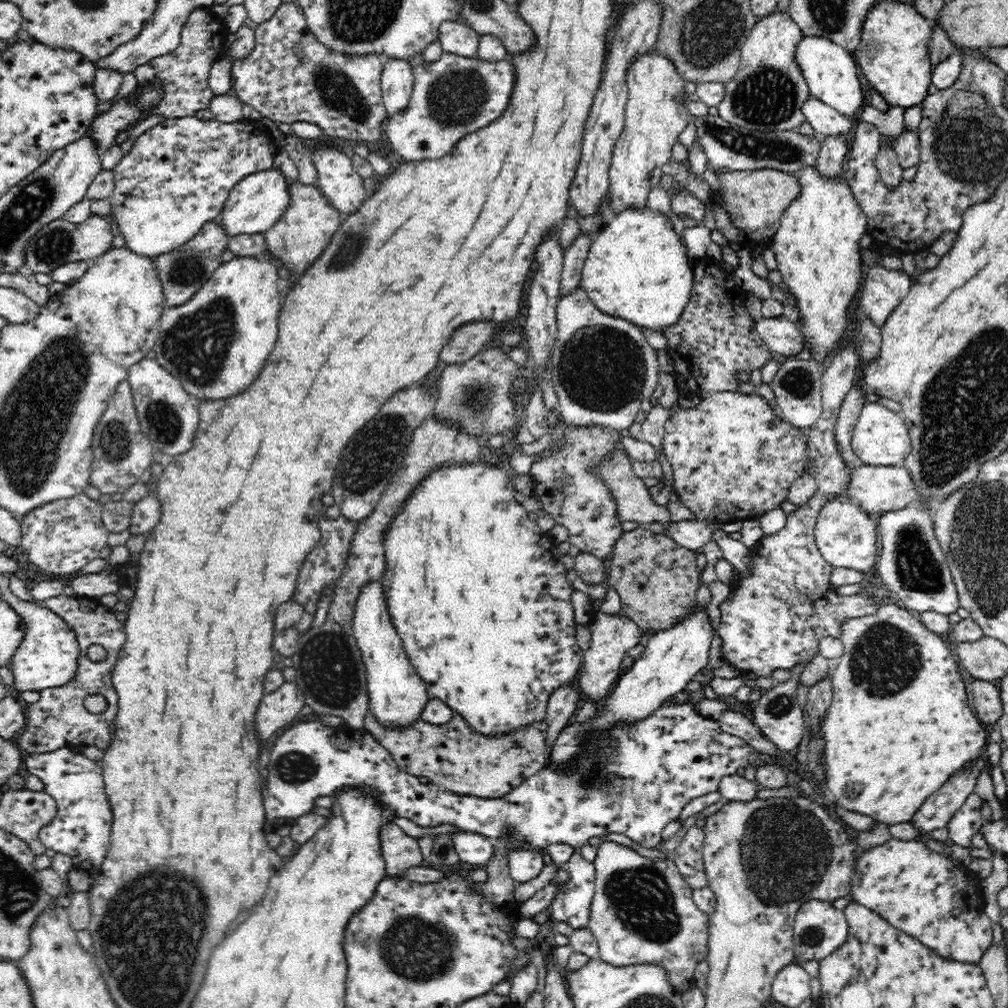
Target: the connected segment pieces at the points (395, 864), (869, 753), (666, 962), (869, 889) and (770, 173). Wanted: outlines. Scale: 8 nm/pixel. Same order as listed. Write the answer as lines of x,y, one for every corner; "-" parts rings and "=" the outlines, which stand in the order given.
385,824
378,834
385,869
390,877
402,876
405,870
418,867
423,860
416,837
406,835
400,826
=
897,603
879,604
878,610
872,614
846,618
840,624
839,639
844,644
845,651
836,668
832,670
833,698
819,727
824,742
824,752
822,752
820,762
826,770
826,788
834,794
837,804
848,811
869,816
885,825
911,822
912,816
918,812
918,808
924,804
924,800
928,796
932,796
936,790
940,790
940,786
944,786
968,762
974,762
974,760
977,761
977,758
983,757
987,746
987,730
982,728
981,722
968,707
967,682
963,682
960,673
958,673
958,662
956,662
954,651
946,646
946,642
940,635
928,630
915,613
902,608
=
604,841
597,846
598,853
593,861
595,867
595,888
592,904
590,904
590,918
588,928
593,932
599,946
599,959
614,966
630,966
630,964
642,964
642,962
657,962
664,970
667,970
671,985
681,992
688,991
695,986
694,970
703,960
706,960
708,954
708,913
700,910
698,905
693,902
692,889
684,880
681,872
678,870
673,860
662,858
646,858
641,856
635,850
617,844
617,842
=
892,838
884,844
865,849
858,856
850,896
940,956
978,964
992,942
1002,943
1004,929
992,924
982,906
978,884
965,871
968,868
948,856
932,852
918,839
904,841
=
775,168
716,171
719,188
709,201
714,213
715,228
724,235
728,244
738,244
750,251
769,244
780,226
784,210
800,194
798,179
789,172

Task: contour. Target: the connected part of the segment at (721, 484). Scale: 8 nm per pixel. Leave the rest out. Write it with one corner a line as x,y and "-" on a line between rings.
738,379
738,392
730,392
730,390
724,390
724,392
702,392
698,394
700,402
695,407
678,409
672,416
666,421
664,426
664,438
662,438
662,452
670,462
673,470
673,482
674,490
678,495
680,502
684,507
688,508
692,515
698,521
714,522
716,524
736,524
738,522
744,522
748,519
758,519
769,510
779,507
784,500
787,500
787,494
792,486
792,483
806,473
806,462
809,459
809,449
806,446
805,431
796,428
794,425
783,423
782,418
776,415
774,410
766,403
766,400
760,395
744,394
739,390
740,381

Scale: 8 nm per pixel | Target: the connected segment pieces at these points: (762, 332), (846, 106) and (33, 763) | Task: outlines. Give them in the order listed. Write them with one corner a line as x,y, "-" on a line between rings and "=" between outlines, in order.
784,315
776,318
762,317
755,326
756,333
775,355
795,357
805,347
804,333
799,325
=
804,35
803,40
800,40
794,50
794,60
798,69
802,71
802,76
806,79
812,96
847,117
854,114
858,108
864,107
864,94
860,86
858,68
852,55
844,47
826,38
=
70,747
43,754
27,754
24,762
30,776
41,781
42,791
56,801
56,816
40,831
41,843
46,849
72,857
76,869
86,872
93,867
100,868
111,843
113,823
100,763
83,753
73,752

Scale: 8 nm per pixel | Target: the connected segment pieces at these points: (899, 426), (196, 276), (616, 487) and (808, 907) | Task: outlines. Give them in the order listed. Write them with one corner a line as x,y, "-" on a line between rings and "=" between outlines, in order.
874,402
866,403
862,407
852,435
852,448
864,465
897,466
903,464
912,450
908,425
901,414
884,405
=
214,220
204,224
200,232
183,246
155,258
160,280
163,282
166,308
180,306
192,300
198,289
219,268
222,254
228,248
228,240
229,236
225,234
220,222
=
619,448
618,450
612,450
598,464
590,466
588,471
598,475
606,483
606,487
610,489
610,495
616,501
616,517
620,523
637,523
638,525
647,526
650,523
664,524
670,521
669,508
654,501
654,496
649,493
643,478
636,476
634,471
632,471
630,455
623,448
622,450
=
812,899
805,902
796,913
793,924
795,956
798,962
819,961
830,956
847,939
849,924
844,911
834,907
833,903

